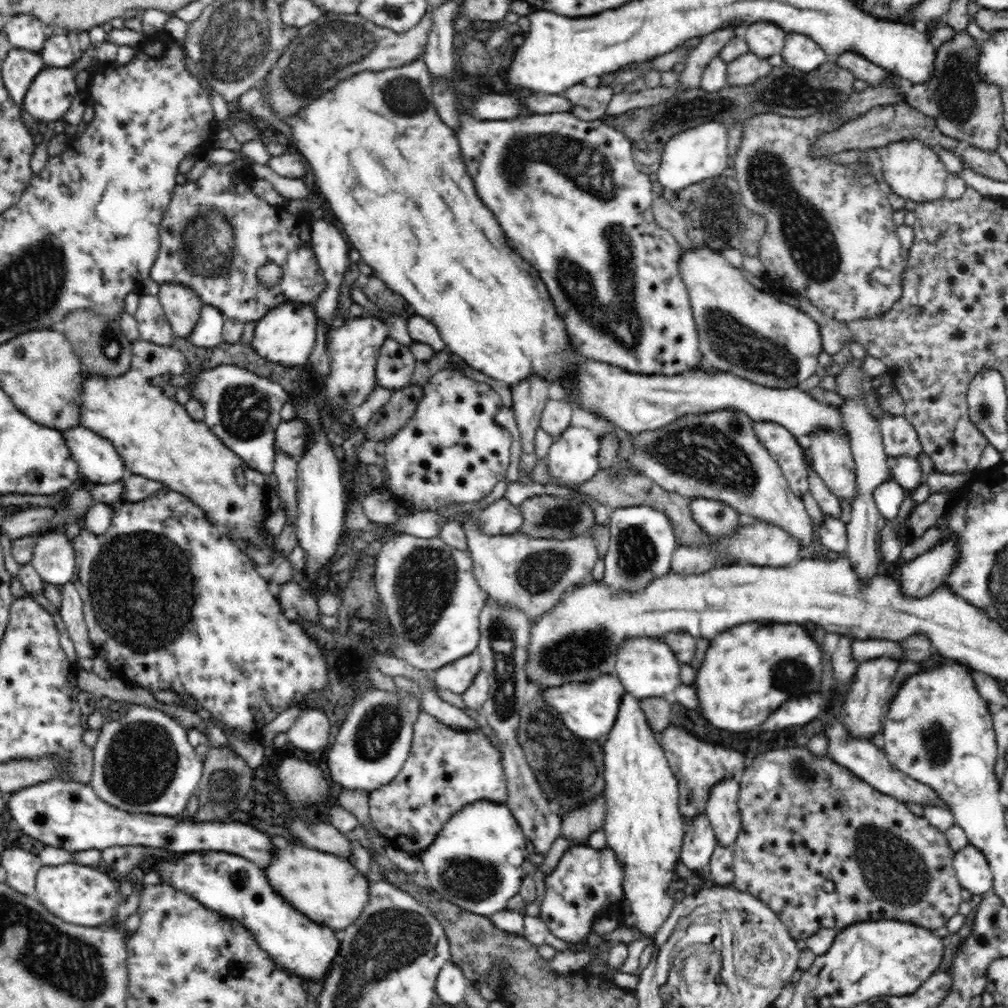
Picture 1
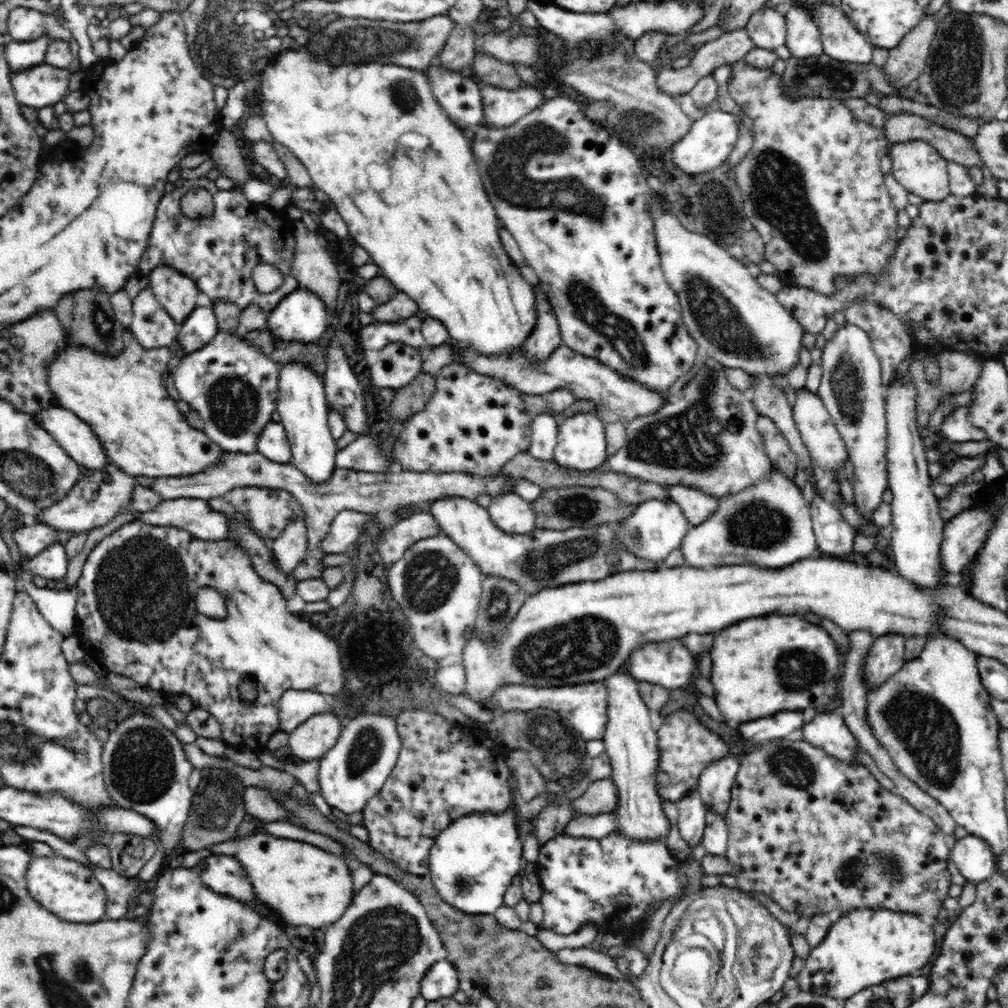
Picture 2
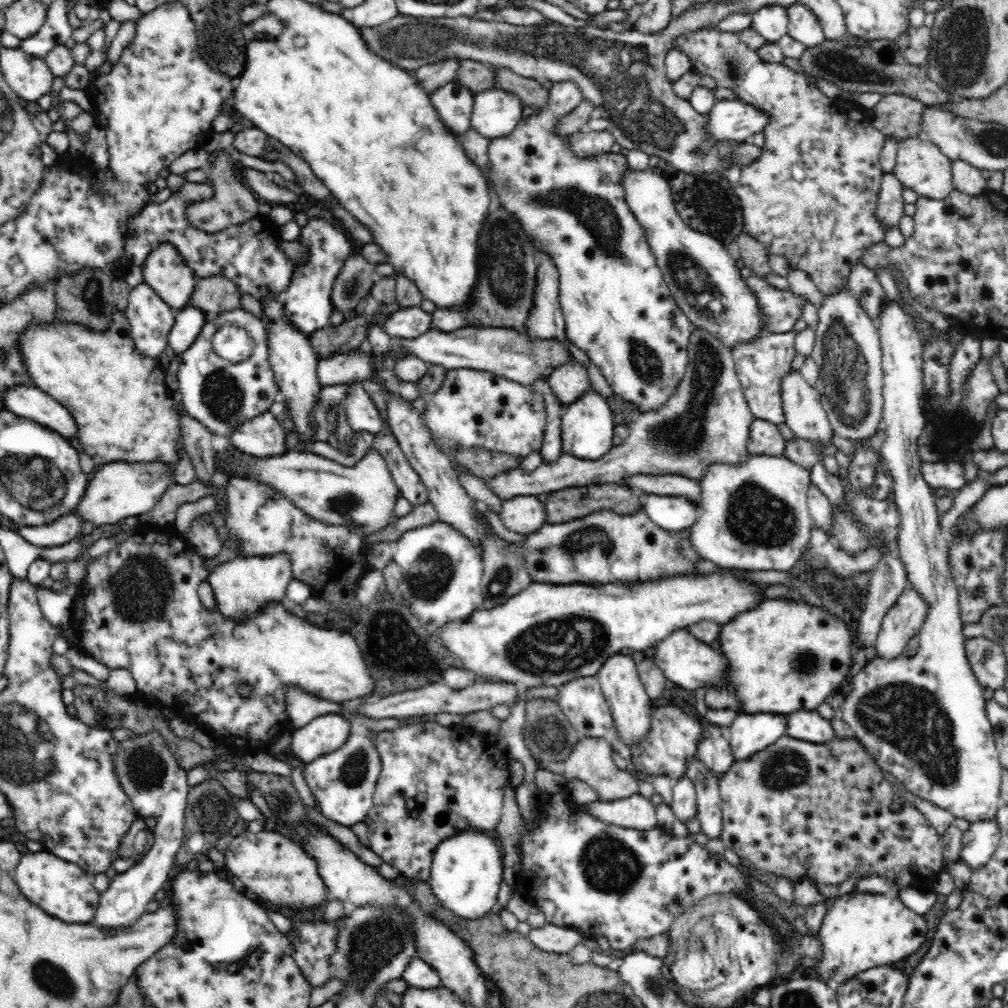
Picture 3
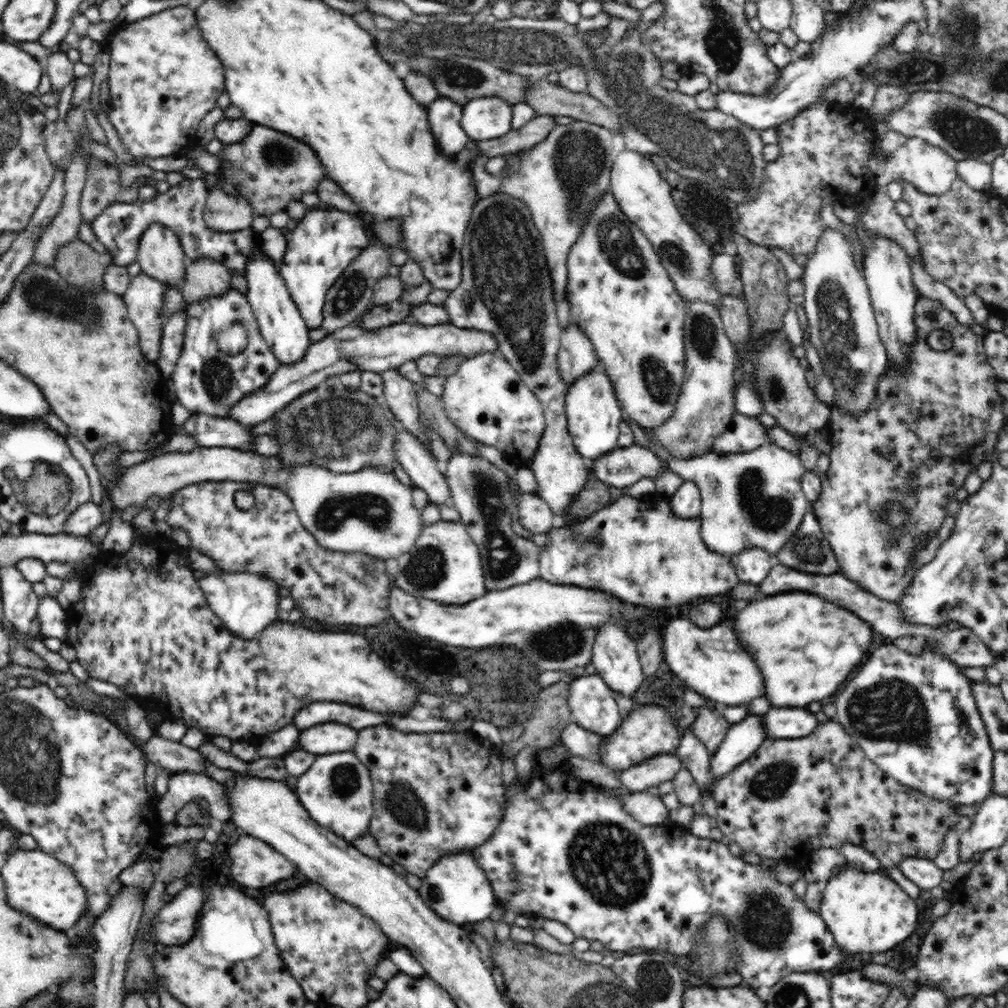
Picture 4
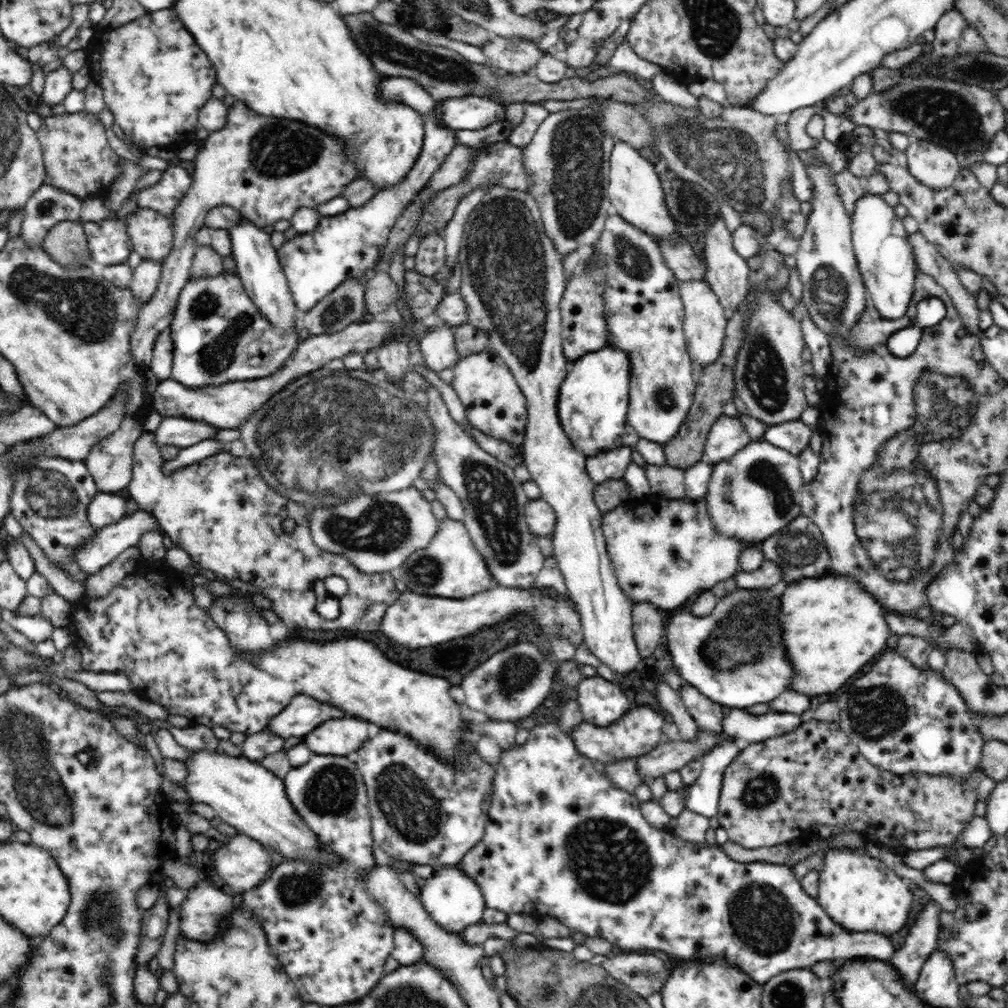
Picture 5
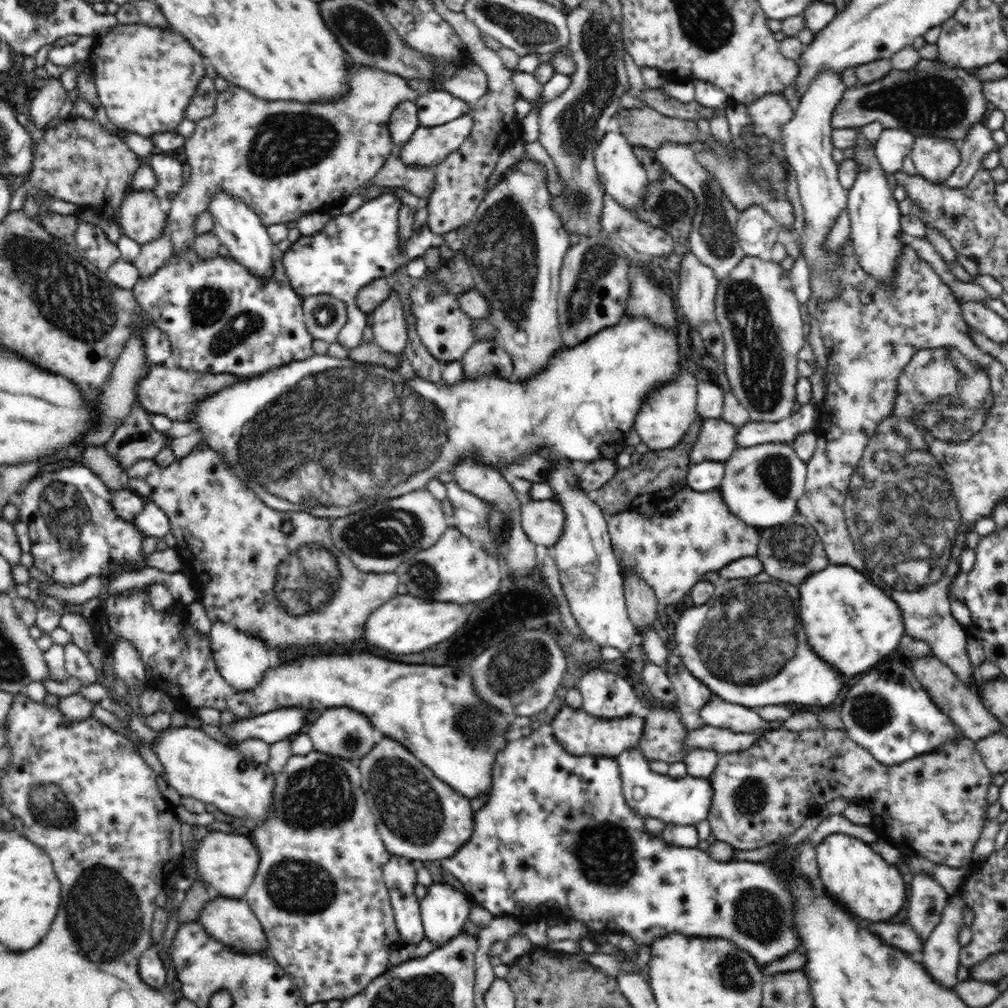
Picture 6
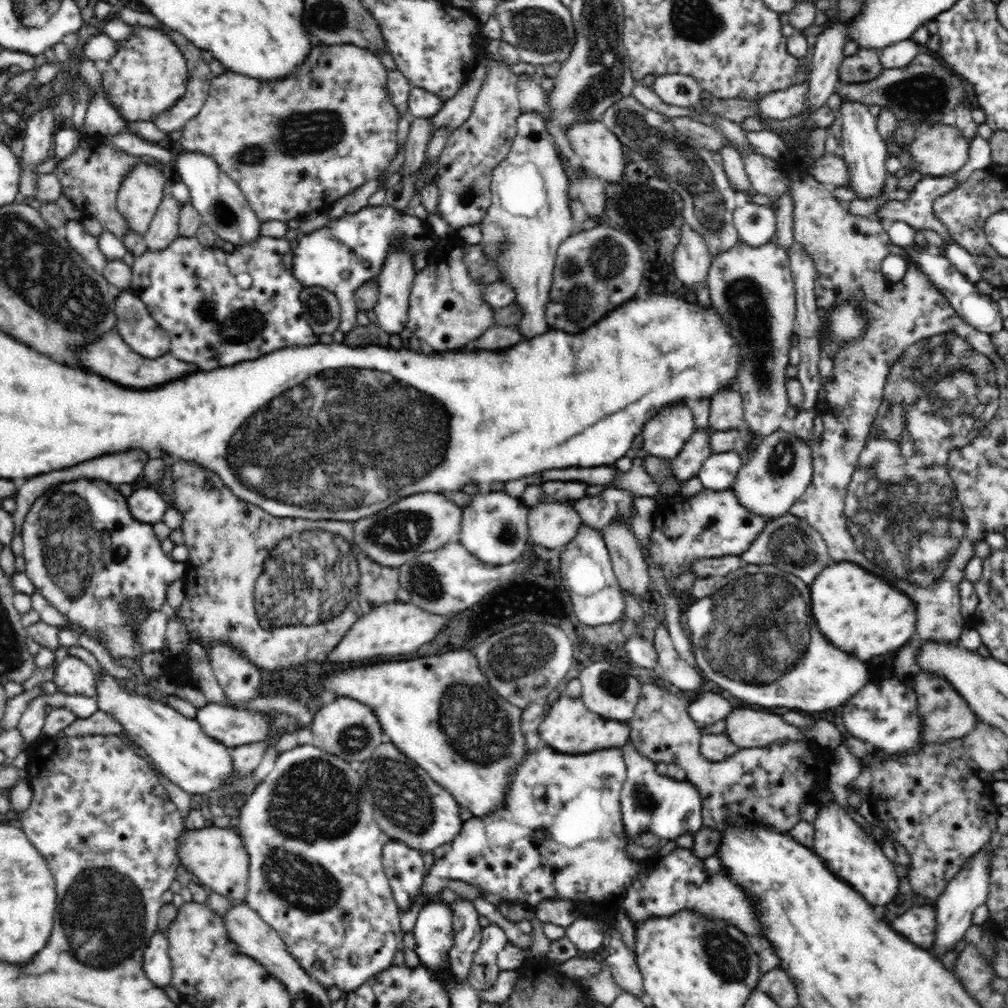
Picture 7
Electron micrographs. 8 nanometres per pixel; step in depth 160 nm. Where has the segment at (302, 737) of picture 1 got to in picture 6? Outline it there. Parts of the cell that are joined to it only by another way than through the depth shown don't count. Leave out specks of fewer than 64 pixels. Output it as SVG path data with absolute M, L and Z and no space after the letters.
M340 706L326 710L310 728L308 728L308 737L312 740L314 751L347 759L363 759L371 752L378 742L381 742L386 736L380 734L378 729L364 716L362 712L350 710L350 706Z

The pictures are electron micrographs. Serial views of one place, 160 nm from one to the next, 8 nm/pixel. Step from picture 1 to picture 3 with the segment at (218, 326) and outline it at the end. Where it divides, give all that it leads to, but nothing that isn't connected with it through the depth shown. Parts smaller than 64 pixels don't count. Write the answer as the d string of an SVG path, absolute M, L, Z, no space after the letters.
M188 306L175 314L175 324L168 336L168 346L175 353L186 352L207 324L206 313L196 306Z

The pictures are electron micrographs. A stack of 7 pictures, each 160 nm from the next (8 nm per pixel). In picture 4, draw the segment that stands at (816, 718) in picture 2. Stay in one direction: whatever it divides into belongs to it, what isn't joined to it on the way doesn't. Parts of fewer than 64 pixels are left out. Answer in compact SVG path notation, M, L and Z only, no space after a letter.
M774 708L762 714L762 723L766 727L769 739L796 739L806 737L819 722L812 712L802 708Z

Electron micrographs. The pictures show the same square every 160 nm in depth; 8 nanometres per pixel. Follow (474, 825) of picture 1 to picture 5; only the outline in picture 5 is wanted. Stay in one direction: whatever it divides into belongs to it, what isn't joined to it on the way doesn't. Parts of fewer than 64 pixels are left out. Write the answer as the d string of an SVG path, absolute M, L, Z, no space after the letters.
M455 865L437 869L435 875L426 880L419 894L428 915L448 932L460 933L466 927L478 923L482 919L482 912L487 908L480 886Z

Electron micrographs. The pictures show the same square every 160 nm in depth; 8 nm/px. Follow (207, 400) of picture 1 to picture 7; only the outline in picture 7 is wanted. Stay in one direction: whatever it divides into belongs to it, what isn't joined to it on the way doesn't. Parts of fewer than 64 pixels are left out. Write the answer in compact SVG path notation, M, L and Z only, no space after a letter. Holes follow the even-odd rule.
M179 235L176 240L172 240L172 244L168 244L168 248L164 249L148 249L142 256L138 256L132 264L133 273L131 286L129 287L140 301L144 302L146 308L151 312L156 322L160 326L161 331L169 337L169 353L174 355L178 360L184 360L188 364L194 364L198 368L220 368L220 364L236 364L242 360L256 360L257 357L264 356L265 353L272 352L273 349L284 348L286 345L312 345L319 342L318 336L311 330L307 319L303 315L301 304L302 284L300 280L295 278L292 271L292 248L288 243L288 239L280 239L276 237L260 236L257 240L250 241L248 244L238 244L240 248L234 252L222 252L216 248L204 246L195 236L186 237ZM240 274L248 274L252 278L250 288L240 288L238 284L238 276Z

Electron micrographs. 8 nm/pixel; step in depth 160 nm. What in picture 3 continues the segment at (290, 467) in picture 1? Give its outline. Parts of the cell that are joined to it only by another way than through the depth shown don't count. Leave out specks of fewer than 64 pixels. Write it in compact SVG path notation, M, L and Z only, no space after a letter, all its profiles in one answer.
M284 553L266 556L236 557L216 565L208 574L208 583L216 597L216 610L230 619L253 617L266 603L280 602L286 597L292 575L292 559Z

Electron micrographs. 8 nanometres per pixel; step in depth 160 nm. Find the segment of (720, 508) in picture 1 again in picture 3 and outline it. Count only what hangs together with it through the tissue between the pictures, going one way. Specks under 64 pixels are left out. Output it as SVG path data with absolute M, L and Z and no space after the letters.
M636 474L626 476L623 484L636 492L662 496L683 496L695 504L700 504L700 485L692 478L679 474Z

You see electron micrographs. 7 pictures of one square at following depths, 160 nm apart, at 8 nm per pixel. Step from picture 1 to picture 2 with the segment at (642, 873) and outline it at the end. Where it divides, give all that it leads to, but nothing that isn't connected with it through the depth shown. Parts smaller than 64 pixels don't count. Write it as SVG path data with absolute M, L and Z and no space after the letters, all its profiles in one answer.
M621 668L604 678L607 692L608 724L602 741L612 765L612 782L617 787L618 822L615 830L636 842L659 840L665 842L670 820L663 810L662 795L657 788L657 771L660 763L658 733L652 729L649 708L640 695L639 683Z

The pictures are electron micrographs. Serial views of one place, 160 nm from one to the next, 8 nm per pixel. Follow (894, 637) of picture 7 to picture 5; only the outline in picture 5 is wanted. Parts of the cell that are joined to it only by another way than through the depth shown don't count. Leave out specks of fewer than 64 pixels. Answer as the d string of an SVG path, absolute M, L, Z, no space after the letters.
M833 571L818 578L804 578L795 583L784 586L784 594L780 598L780 610L778 624L782 630L782 640L788 652L788 660L792 664L792 684L790 688L806 696L818 696L818 694L830 694L838 688L846 685L846 682L859 674L860 670L868 664L872 664L875 658L886 648L888 634L892 634L887 620L883 615L881 604L867 591L860 586L858 580L853 576L841 576Z

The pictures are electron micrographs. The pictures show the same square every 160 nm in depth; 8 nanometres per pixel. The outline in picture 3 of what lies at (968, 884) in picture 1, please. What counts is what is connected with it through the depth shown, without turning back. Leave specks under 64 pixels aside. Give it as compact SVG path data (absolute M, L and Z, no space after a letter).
M994 818L970 823L970 828L963 832L959 858L972 868L972 872L982 868L998 848L1000 829L997 821Z

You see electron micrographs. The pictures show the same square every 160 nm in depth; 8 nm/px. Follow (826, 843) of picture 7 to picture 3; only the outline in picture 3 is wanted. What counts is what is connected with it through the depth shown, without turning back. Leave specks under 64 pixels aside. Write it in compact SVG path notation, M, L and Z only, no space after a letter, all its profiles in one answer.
M854 890L843 896L837 896L827 903L826 916L819 930L819 951L817 959L811 965L814 978L836 987L850 978L856 978L860 972L866 972L876 966L891 965L918 952L926 942L926 920L902 903L899 899L890 899L881 893L857 893Z

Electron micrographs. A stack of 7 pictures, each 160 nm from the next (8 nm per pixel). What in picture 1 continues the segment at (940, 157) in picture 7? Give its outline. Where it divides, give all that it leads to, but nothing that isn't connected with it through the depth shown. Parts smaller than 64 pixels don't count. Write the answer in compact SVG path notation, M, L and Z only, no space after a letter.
M898 140L877 147L882 161L882 176L894 194L917 203L939 203L945 196L946 180L949 173L936 152L922 141Z

